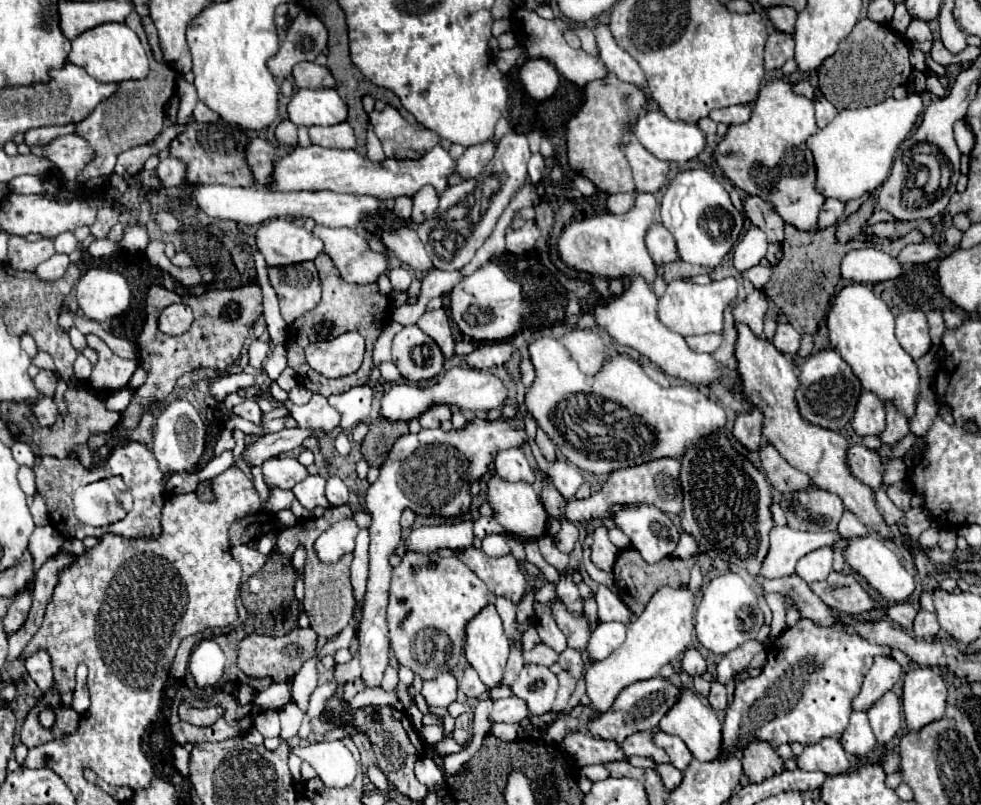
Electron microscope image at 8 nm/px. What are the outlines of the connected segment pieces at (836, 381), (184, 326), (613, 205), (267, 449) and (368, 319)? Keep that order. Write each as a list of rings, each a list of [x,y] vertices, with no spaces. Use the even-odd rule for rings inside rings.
[[[821,350],[817,354],[811,354],[801,366],[799,382],[801,386],[795,396],[805,420],[813,424],[821,424],[823,428],[841,430],[853,418],[863,388],[859,378],[853,374],[849,364],[839,356],[837,350]]]
[[[171,304],[163,310],[161,318],[159,318],[159,328],[165,334],[183,334],[191,328],[193,324],[193,312],[187,304]]]
[[[611,194],[607,198],[607,208],[613,214],[627,212],[631,206],[633,206],[633,194]]]
[[[285,428],[281,432],[275,434],[265,434],[261,438],[257,438],[257,442],[253,446],[247,446],[243,452],[243,460],[249,464],[249,468],[253,466],[261,466],[263,462],[277,458],[293,448],[299,448],[301,442],[305,438],[319,438],[325,432],[315,432],[315,430],[305,430],[305,428]]]
[[[321,252],[315,258],[315,266],[321,278],[321,286],[323,286],[323,298],[321,302],[307,314],[303,314],[301,318],[297,318],[293,322],[293,326],[289,326],[287,332],[287,340],[291,338],[291,344],[285,344],[287,348],[287,362],[289,366],[297,372],[297,380],[301,386],[305,386],[311,392],[317,392],[321,396],[331,396],[331,394],[341,394],[353,386],[365,384],[369,380],[369,374],[373,370],[373,344],[377,342],[379,334],[383,332],[383,326],[387,324],[387,312],[389,312],[389,296],[381,294],[377,284],[349,284],[341,278],[341,274],[337,272],[333,260],[329,260],[329,256],[325,252]],[[343,332],[359,332],[365,338],[365,354],[363,366],[359,368],[359,372],[345,376],[345,378],[337,378],[337,380],[329,380],[325,376],[321,376],[319,372],[313,372],[311,366],[305,364],[305,356],[303,350],[307,344],[315,342],[315,340],[329,340],[329,338],[337,338]]]

